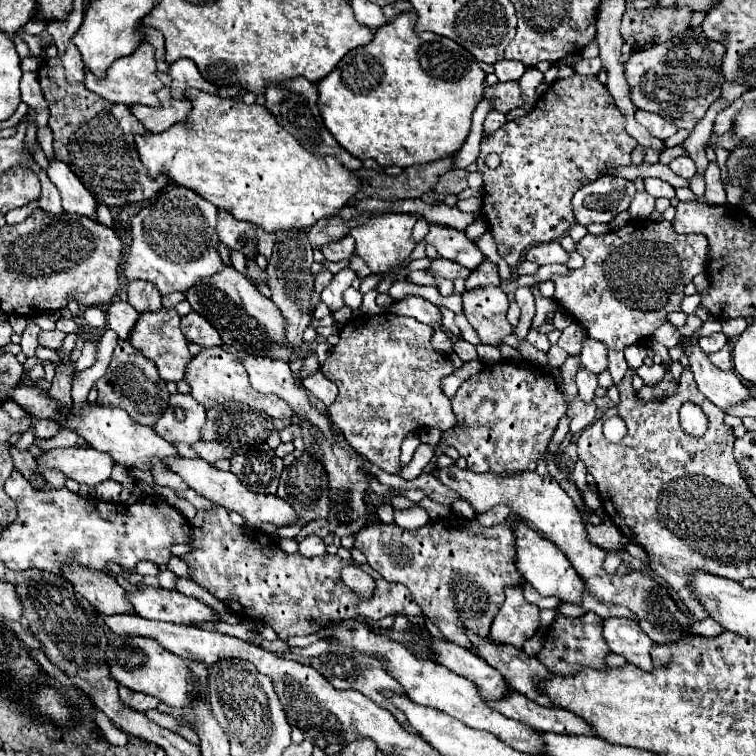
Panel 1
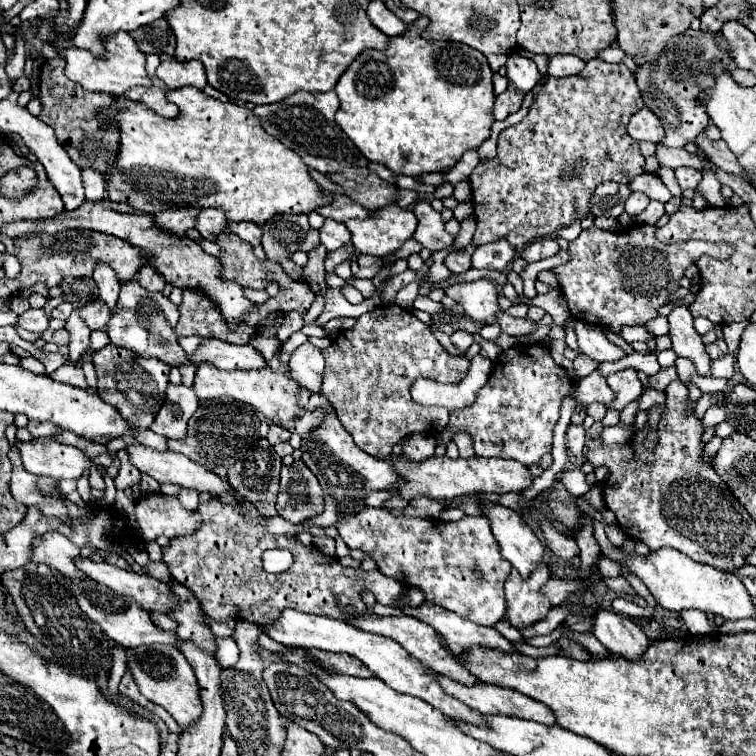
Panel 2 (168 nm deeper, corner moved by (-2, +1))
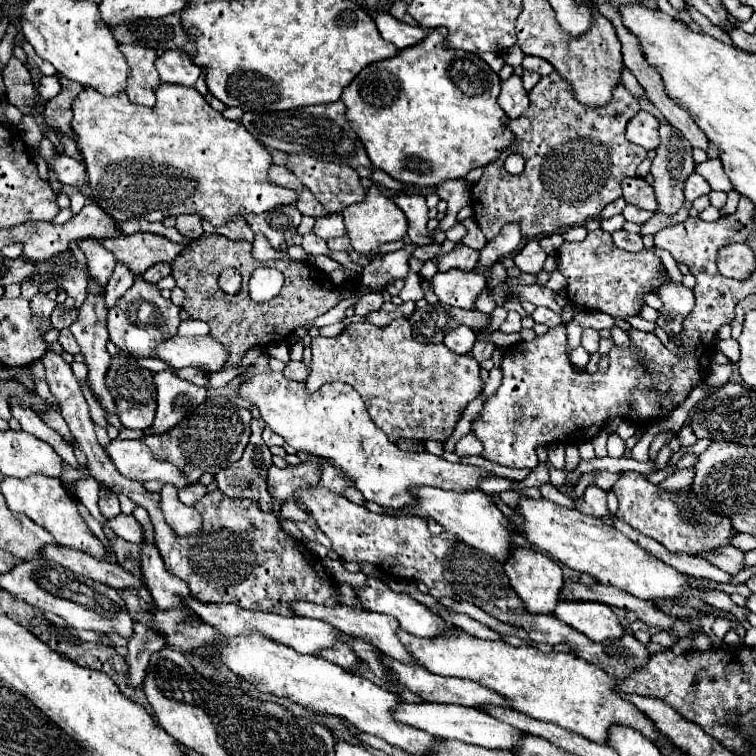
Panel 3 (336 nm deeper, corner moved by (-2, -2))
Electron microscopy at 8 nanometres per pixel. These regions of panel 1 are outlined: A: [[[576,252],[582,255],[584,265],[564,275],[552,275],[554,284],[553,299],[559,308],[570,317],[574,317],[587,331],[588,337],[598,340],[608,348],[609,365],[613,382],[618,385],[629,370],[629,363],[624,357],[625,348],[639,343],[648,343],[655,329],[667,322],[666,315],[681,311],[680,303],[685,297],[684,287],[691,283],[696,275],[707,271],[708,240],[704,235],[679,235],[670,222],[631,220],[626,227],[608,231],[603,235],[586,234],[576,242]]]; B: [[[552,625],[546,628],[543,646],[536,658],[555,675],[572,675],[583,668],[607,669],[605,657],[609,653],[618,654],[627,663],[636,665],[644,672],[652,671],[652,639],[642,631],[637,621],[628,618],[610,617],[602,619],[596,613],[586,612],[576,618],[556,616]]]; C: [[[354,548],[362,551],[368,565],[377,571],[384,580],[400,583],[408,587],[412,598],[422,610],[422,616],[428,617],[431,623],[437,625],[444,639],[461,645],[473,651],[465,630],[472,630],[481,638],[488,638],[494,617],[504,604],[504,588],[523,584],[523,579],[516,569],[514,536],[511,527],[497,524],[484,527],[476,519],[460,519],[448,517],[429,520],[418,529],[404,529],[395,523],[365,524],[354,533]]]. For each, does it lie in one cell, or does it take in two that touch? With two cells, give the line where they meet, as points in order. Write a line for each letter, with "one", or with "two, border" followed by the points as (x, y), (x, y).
A: one
B: two, border (604, 619), (601, 625), (601, 635), (611, 652)
C: one

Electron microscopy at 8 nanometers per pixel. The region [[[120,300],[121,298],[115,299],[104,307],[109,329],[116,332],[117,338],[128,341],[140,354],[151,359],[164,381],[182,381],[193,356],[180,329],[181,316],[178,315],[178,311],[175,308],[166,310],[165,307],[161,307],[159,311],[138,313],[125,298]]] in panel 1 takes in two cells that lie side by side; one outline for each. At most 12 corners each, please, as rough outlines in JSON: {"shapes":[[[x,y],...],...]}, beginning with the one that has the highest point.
{"shapes":[[[125,298],[104,307],[109,329],[128,341],[140,313]],[[175,308],[140,313],[128,343],[160,378],[183,380],[193,359]]]}

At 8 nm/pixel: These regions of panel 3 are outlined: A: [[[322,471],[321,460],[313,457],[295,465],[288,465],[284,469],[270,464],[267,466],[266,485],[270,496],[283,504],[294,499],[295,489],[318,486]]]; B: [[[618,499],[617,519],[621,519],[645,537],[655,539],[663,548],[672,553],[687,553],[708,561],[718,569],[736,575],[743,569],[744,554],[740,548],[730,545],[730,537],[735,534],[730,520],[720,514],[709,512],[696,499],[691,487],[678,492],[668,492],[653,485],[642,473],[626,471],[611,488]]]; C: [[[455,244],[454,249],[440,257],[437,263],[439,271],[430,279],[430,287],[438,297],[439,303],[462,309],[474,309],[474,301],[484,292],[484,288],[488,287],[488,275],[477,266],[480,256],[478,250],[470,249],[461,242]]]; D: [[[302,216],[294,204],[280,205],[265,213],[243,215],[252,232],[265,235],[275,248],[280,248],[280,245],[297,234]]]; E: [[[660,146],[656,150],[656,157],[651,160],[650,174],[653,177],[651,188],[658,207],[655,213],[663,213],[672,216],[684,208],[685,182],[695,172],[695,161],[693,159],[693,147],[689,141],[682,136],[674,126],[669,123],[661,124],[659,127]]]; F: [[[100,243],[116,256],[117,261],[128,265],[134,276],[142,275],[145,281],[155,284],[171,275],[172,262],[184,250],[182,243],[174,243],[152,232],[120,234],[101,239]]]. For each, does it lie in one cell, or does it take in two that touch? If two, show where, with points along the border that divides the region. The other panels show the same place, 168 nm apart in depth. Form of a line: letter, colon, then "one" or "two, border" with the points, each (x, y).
A: one
B: two, border (728, 544), (718, 545), (708, 552), (702, 551), (698, 555)
C: two, border (477, 267), (470, 270), (457, 267), (444, 271), (439, 270)
D: one
E: one
F: two, border (171, 264), (165, 261), (155, 262), (141, 274)

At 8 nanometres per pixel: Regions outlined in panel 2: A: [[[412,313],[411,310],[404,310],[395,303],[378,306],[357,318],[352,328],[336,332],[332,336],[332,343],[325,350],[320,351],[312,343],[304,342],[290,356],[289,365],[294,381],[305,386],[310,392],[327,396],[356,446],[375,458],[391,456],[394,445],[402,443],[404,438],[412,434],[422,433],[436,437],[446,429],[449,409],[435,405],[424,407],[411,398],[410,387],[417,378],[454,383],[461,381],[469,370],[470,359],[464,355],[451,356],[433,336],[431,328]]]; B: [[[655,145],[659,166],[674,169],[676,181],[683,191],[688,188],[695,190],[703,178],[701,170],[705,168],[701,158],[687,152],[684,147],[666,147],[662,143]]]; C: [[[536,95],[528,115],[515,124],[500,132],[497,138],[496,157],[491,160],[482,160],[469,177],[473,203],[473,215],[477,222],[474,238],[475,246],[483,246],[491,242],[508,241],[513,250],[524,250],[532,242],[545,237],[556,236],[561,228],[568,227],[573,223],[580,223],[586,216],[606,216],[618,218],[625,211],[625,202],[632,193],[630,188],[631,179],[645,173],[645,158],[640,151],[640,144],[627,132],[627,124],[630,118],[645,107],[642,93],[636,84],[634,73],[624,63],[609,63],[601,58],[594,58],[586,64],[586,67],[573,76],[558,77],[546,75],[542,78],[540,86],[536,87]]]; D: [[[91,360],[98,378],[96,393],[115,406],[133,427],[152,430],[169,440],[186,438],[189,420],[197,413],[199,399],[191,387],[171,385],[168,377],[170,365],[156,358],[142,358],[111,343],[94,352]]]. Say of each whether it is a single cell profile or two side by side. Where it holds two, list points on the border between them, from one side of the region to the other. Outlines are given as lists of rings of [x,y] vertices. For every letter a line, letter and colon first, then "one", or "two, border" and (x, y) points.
A: two, border (322, 351), (324, 368), (321, 392)
B: two, border (674, 169), (679, 165), (686, 165), (695, 167), (700, 171)
C: two, border (628, 184), (612, 180), (601, 181), (589, 197), (588, 213), (590, 215)
D: two, border (171, 385), (165, 390), (164, 401), (151, 422), (149, 429)

